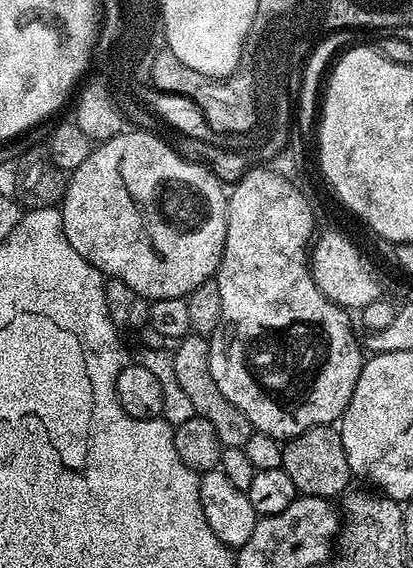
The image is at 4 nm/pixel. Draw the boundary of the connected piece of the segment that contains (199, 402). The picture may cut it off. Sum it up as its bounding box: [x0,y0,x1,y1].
[172,334,254,447]

